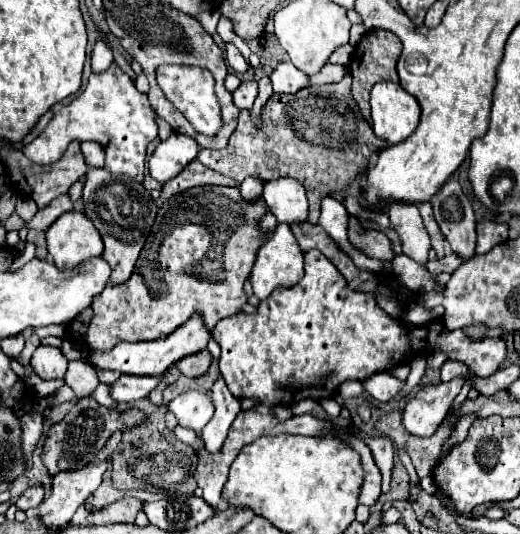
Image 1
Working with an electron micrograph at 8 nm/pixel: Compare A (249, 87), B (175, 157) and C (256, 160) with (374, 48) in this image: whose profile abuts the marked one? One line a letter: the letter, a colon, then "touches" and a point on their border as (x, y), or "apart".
A: apart
B: apart
C: touches (355, 99)

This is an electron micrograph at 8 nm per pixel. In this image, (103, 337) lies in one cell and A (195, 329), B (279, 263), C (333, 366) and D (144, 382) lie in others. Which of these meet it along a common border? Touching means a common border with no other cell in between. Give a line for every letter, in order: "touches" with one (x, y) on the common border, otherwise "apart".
A: touches (124, 341)
B: touches (255, 257)
C: touches (225, 317)
D: apart

